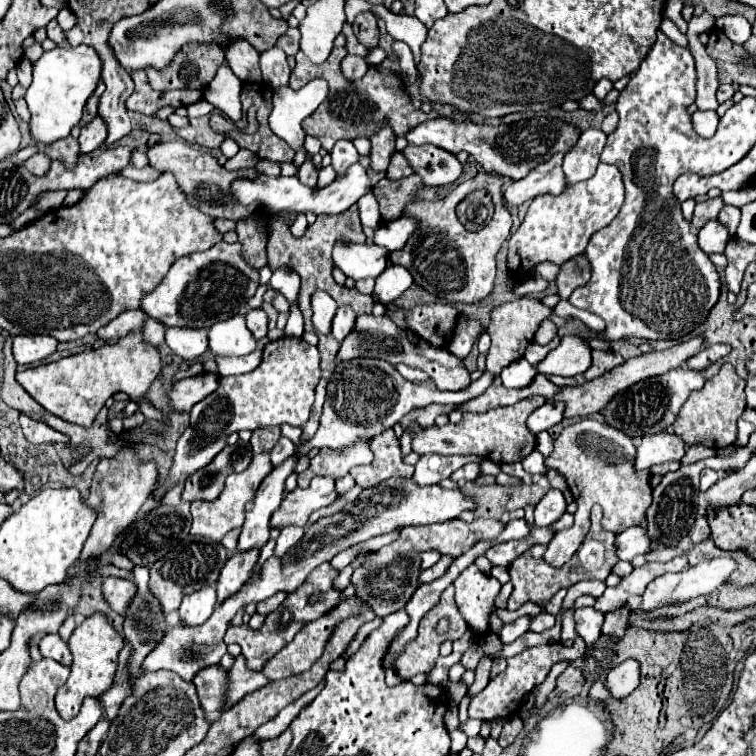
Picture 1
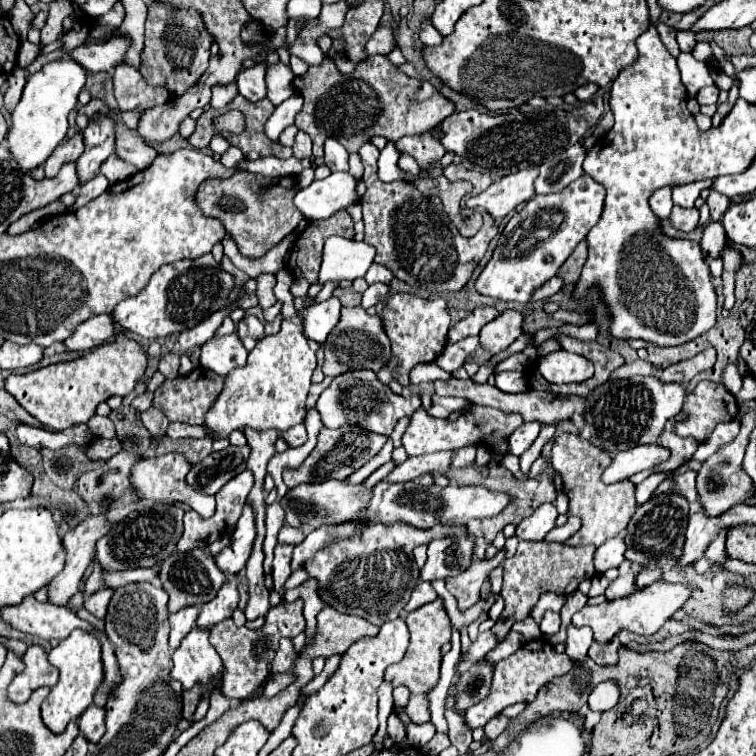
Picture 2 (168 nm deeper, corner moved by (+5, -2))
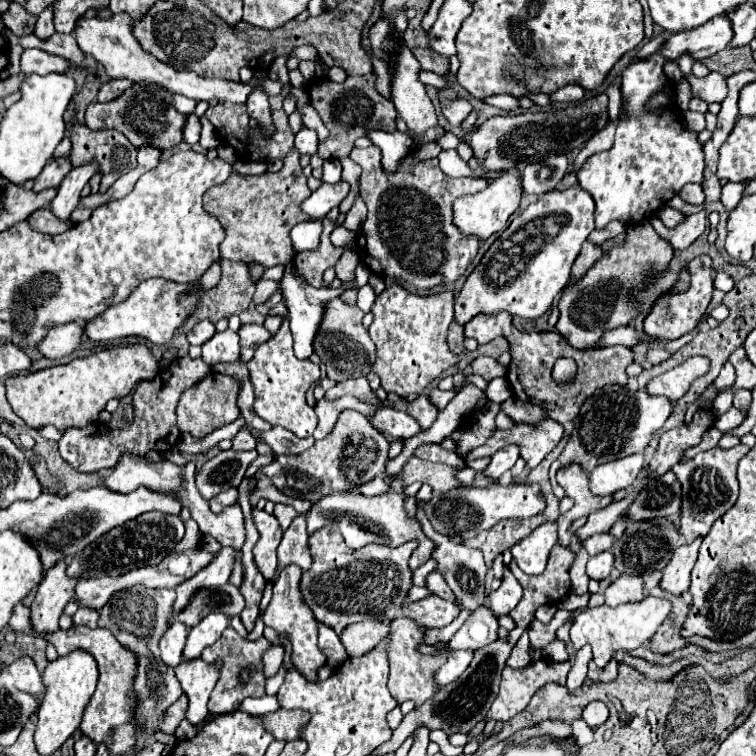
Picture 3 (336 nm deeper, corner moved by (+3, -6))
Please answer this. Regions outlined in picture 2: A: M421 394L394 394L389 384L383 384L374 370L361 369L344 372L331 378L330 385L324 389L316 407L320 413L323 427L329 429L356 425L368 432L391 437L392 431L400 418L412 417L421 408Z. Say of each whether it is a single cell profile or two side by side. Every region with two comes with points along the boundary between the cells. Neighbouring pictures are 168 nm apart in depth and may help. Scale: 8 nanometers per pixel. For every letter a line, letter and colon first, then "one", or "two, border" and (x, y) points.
A: one

